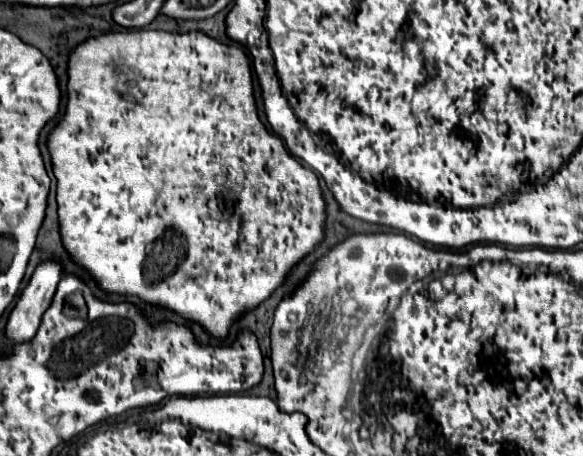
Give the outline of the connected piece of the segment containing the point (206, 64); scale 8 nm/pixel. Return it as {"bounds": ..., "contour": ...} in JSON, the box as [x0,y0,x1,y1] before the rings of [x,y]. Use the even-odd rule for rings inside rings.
{"bounds":[49,28,325,338],"contour":[[[148,28],[111,31],[99,38],[89,38],[69,60],[69,100],[67,112],[49,136],[49,152],[53,158],[53,174],[57,178],[57,204],[61,236],[71,258],[87,268],[91,276],[109,292],[139,296],[145,302],[175,310],[183,318],[199,322],[213,336],[225,338],[231,322],[245,310],[261,304],[283,282],[287,272],[309,254],[323,238],[325,202],[319,180],[313,170],[299,164],[285,148],[279,136],[271,136],[261,124],[253,98],[253,80],[249,58],[243,50],[215,42],[203,32],[169,34]],[[63,220],[71,224],[71,232],[63,232]]]}

